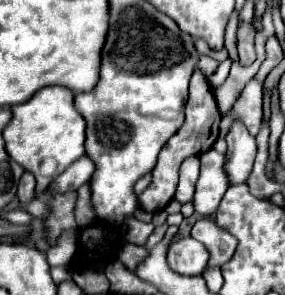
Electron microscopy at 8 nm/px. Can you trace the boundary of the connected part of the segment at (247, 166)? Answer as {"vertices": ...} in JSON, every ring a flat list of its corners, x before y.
{"vertices":[[234,122,230,134,226,136,226,162,224,162,224,172,228,176,228,182,234,184,244,184,252,172,252,164,256,158,256,138,248,134,248,130,240,124]]}

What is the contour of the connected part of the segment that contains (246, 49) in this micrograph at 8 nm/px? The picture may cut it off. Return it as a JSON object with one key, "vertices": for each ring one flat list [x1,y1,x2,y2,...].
{"vertices":[[242,24,238,28,238,56,240,66,250,66,256,60,254,52,254,32,250,30,250,24]]}

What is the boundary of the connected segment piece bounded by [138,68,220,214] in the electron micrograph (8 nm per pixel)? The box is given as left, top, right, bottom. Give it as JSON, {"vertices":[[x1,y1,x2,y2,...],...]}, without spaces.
{"vertices":[[196,68,194,74,192,74,192,80,190,80,190,96,188,96,188,102,186,102,186,120,184,120,182,128,160,150,158,164,154,166,152,182,138,196,140,208,150,212,150,214,164,210,168,206,168,202,172,200,172,196,174,196,174,190,176,190,176,184,178,184,180,164,190,156,198,156,198,154,204,154,206,150,210,150,214,146,214,142,218,140,218,134,220,134,220,130,218,130,218,104,216,104,216,98,212,94,212,90,210,90,208,80]]}

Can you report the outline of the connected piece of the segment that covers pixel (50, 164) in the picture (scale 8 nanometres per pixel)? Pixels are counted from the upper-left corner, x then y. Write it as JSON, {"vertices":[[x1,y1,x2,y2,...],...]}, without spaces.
{"vertices":[[58,85,42,88,24,106,10,106,10,112,12,118,2,132,6,152,36,176,38,192,42,192,60,172,84,156,84,118,74,108,74,94]]}

